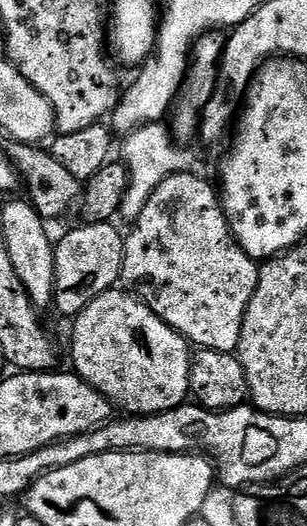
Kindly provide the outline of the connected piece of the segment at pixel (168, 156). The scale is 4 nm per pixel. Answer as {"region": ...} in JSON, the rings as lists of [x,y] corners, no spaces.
{"region":[[[162,122],[145,124],[142,128],[134,129],[121,141],[122,156],[120,156],[120,160],[125,164],[126,173],[130,177],[120,216],[127,222],[140,218],[140,210],[144,210],[144,202],[148,202],[152,190],[156,190],[156,186],[160,186],[160,182],[164,182],[164,178],[177,172],[189,172],[195,167],[193,158],[186,153],[187,149],[175,143],[172,139],[171,129],[167,125],[165,128],[164,125],[165,123]]]}

